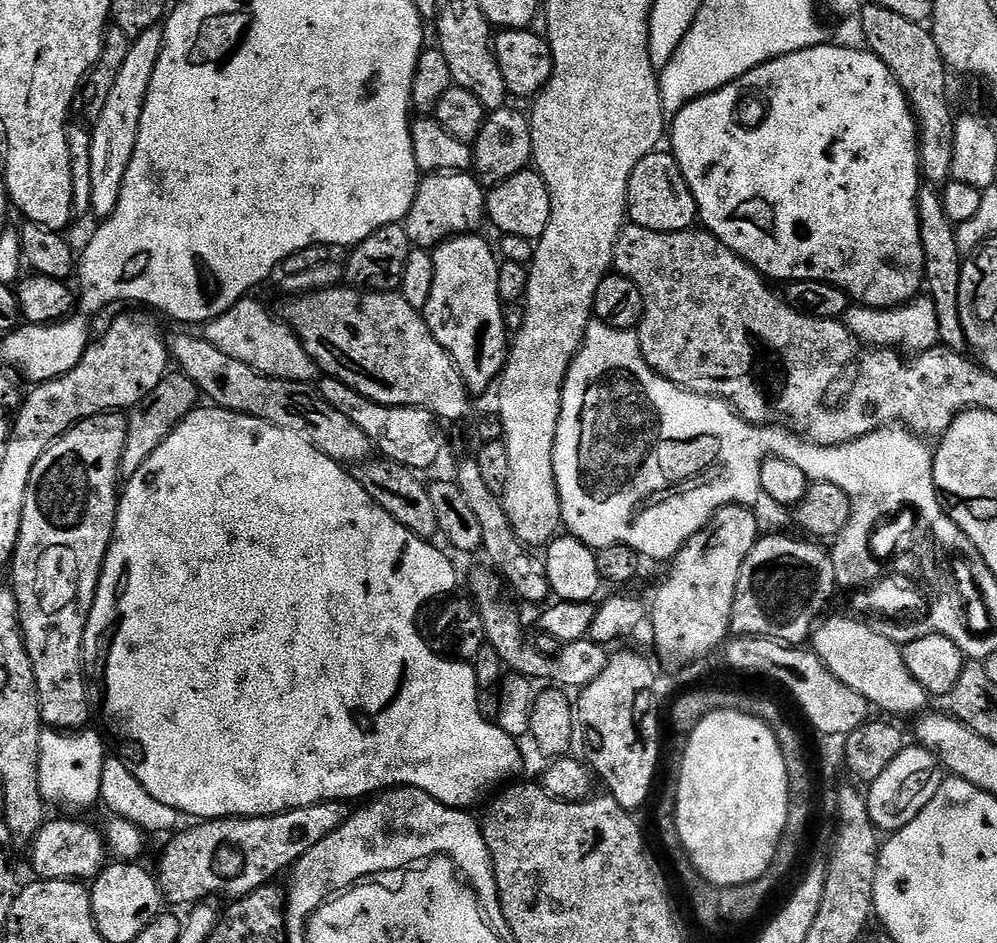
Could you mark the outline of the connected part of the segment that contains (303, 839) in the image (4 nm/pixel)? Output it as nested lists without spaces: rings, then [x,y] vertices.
[[[327,800],[324,804],[315,804],[314,806],[306,806],[305,808],[295,808],[289,812],[279,812],[276,816],[253,816],[251,818],[229,818],[226,820],[205,820],[203,822],[193,823],[193,828],[177,831],[171,837],[172,840],[164,848],[164,853],[160,856],[160,872],[158,871],[158,883],[163,899],[168,900],[172,904],[188,904],[187,906],[195,906],[201,902],[207,901],[209,898],[216,898],[219,892],[225,892],[228,898],[239,898],[250,894],[254,890],[258,890],[264,884],[273,883],[277,879],[279,872],[287,873],[289,869],[295,865],[296,861],[301,860],[307,852],[314,850],[314,846],[318,846],[318,842],[322,842],[322,838],[326,838],[330,834],[334,834],[334,830],[338,830],[338,826],[342,826],[342,822],[346,822],[354,811],[351,803],[342,800]]]

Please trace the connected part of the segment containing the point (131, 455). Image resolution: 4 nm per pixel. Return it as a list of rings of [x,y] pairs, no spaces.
[[[179,370],[169,371],[168,375],[157,388],[150,390],[140,399],[139,404],[131,409],[128,416],[128,434],[126,436],[126,450],[122,450],[122,462],[120,463],[120,475],[127,478],[138,474],[138,470],[162,446],[162,442],[176,427],[195,412],[198,407],[198,387],[189,376],[185,376]]]

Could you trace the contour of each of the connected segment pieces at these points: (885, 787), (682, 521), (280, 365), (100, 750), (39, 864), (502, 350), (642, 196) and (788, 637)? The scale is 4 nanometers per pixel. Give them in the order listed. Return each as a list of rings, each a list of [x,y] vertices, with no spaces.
[[[907,745],[867,789],[868,813],[877,829],[891,834],[909,825],[933,800],[945,776],[939,757],[920,745]]]
[[[593,322],[588,325],[580,353],[564,379],[562,410],[554,442],[554,478],[560,495],[563,527],[593,550],[625,544],[641,557],[668,562],[678,555],[685,542],[708,525],[718,510],[728,504],[756,506],[762,500],[762,462],[769,456],[777,456],[794,462],[809,482],[830,482],[830,486],[846,490],[852,515],[856,517],[856,524],[852,524],[852,528],[856,528],[856,544],[860,544],[864,532],[868,532],[867,544],[874,540],[878,518],[885,513],[901,512],[908,514],[914,530],[922,526],[932,531],[943,550],[964,550],[972,554],[976,549],[965,532],[950,519],[944,505],[936,508],[941,497],[932,477],[934,452],[912,429],[885,426],[848,444],[813,444],[791,427],[780,427],[746,422],[727,400],[703,396],[670,382],[665,376],[656,375],[644,360],[640,337],[635,331]]]
[[[252,299],[239,300],[230,306],[230,310],[226,310],[226,314],[208,321],[202,332],[204,339],[218,346],[222,354],[230,354],[230,358],[238,358],[238,362],[246,362],[246,366],[254,366],[254,370],[267,376],[283,380],[315,381],[318,365],[310,358],[304,343],[296,336],[295,329],[277,313],[276,317],[266,305]]]
[[[44,730],[40,734],[40,757],[38,758],[38,778],[40,789],[49,805],[65,804],[68,808],[88,808],[100,800],[102,790],[102,766],[106,759],[104,740],[93,730],[76,730],[69,734],[64,730]]]
[[[45,819],[30,845],[32,868],[41,880],[91,881],[104,871],[110,860],[108,842],[99,827],[84,820]]]
[[[480,234],[447,240],[431,256],[432,289],[428,305],[422,308],[424,321],[458,366],[469,393],[484,392],[499,381],[510,351],[510,328],[508,332],[504,325],[506,308],[498,294],[501,261]]]
[[[671,151],[646,154],[646,158],[634,166],[628,187],[627,219],[646,230],[659,232],[687,232],[697,223],[696,199]]]
[[[764,534],[757,540],[754,550],[746,554],[746,562],[742,562],[742,574],[738,574],[738,586],[732,607],[732,632],[735,635],[768,636],[771,640],[779,640],[789,646],[803,645],[809,639],[814,625],[821,619],[820,611],[831,602],[838,587],[831,551],[820,545],[823,543],[813,542],[808,538],[800,539],[804,540],[795,540],[792,536]]]

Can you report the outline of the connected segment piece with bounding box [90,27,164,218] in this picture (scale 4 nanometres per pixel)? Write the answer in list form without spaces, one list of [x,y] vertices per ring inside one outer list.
[[[163,27],[146,30],[146,34],[135,37],[129,43],[126,62],[118,72],[118,79],[110,90],[110,98],[106,98],[106,106],[102,106],[99,116],[95,117],[93,124],[96,125],[91,125],[90,190],[93,217],[110,217],[118,206],[122,182],[126,182],[126,170],[130,166],[130,158],[134,158],[134,146],[138,142],[142,112],[146,106],[150,82],[154,78],[154,68],[158,66],[158,58],[163,49]]]

